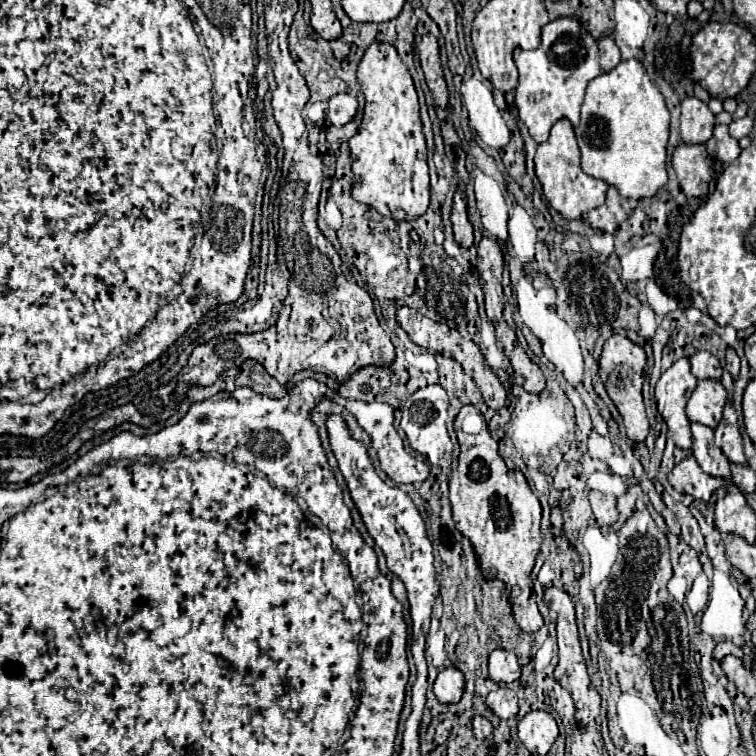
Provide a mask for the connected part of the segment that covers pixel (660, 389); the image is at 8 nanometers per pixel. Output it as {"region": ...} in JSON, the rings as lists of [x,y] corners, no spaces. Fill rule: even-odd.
{"region":[[[681,358],[663,372],[655,386],[655,402],[659,414],[663,416],[677,448],[681,450],[691,450],[691,430],[685,416],[685,404],[695,390],[695,384],[697,378],[691,374],[689,358]]]}

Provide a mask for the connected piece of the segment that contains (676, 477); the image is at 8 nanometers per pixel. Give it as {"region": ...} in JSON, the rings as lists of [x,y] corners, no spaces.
{"region":[[[689,454],[685,460],[675,464],[675,468],[669,472],[667,478],[669,478],[669,484],[677,492],[691,494],[697,502],[707,502],[717,488],[733,486],[731,480],[713,478],[713,476],[701,472],[701,468],[699,468],[697,460],[693,458],[693,454]]]}

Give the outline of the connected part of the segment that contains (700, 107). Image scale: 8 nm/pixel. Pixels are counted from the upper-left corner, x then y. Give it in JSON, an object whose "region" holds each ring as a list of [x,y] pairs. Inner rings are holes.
{"region":[[[687,96],[681,102],[681,138],[687,144],[705,144],[715,126],[715,116],[707,108],[705,102],[701,102],[695,96]]]}

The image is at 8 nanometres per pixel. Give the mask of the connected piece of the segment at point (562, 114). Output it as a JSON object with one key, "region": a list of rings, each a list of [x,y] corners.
{"region":[[[559,16],[551,22],[547,22],[541,28],[541,46],[535,50],[523,50],[515,48],[513,60],[519,68],[519,84],[515,88],[515,106],[519,110],[519,120],[529,128],[529,134],[535,138],[535,142],[545,142],[549,138],[551,126],[559,118],[569,118],[573,126],[579,124],[579,110],[583,104],[583,94],[585,86],[589,80],[601,74],[599,66],[599,50],[597,42],[589,32],[585,32],[585,26],[581,24],[579,16]]]}

